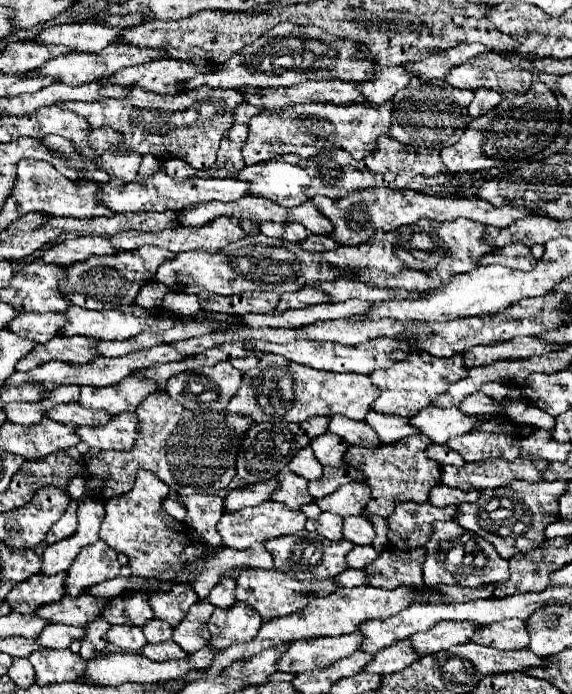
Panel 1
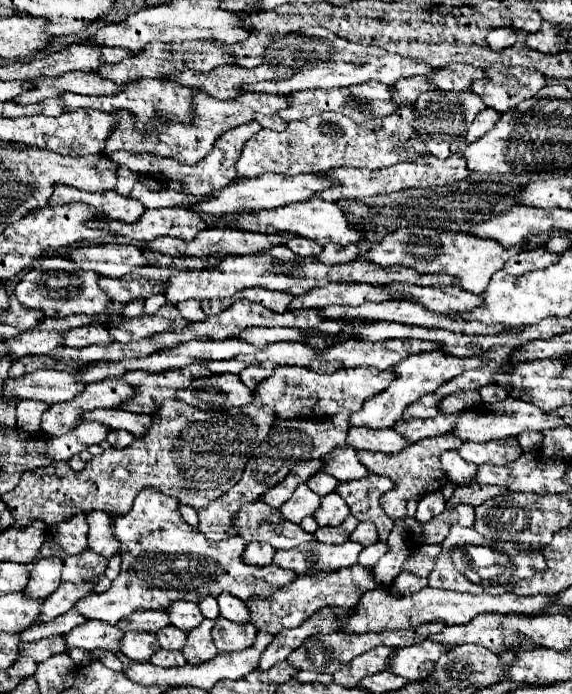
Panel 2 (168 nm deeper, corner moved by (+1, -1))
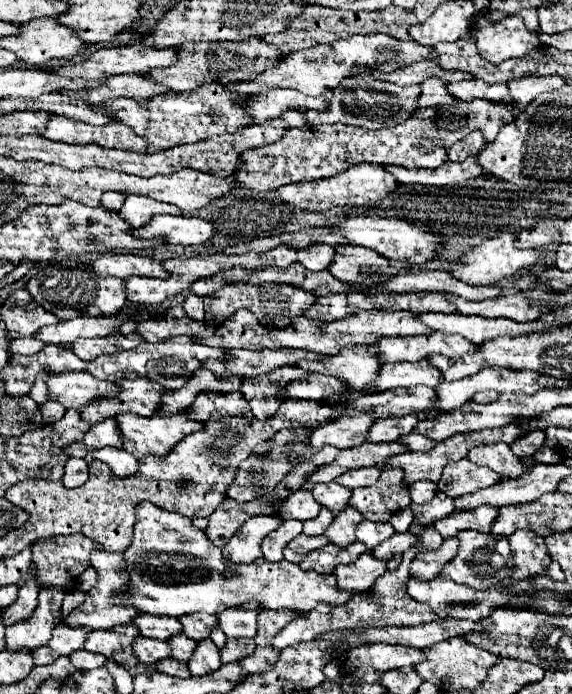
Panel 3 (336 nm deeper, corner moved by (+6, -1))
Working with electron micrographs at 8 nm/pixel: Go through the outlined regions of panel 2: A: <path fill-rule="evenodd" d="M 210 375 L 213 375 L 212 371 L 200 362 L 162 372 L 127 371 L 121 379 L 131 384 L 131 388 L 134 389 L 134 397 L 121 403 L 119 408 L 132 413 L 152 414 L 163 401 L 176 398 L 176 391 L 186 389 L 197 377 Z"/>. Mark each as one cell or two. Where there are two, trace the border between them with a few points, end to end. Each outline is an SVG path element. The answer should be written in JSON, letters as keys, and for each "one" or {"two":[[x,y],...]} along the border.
{"A":"one"}

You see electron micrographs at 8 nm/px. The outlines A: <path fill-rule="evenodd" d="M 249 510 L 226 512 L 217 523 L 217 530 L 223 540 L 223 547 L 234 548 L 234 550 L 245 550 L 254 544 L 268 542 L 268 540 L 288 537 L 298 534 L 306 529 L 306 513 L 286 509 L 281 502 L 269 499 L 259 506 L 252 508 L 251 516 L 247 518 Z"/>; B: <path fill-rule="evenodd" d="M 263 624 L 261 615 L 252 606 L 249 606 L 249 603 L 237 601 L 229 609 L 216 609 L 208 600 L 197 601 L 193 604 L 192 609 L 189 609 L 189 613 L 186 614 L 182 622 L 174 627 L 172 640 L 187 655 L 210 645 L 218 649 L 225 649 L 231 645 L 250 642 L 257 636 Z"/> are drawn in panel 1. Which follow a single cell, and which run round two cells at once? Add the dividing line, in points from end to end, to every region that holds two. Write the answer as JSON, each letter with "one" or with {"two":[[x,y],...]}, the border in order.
{"A":"one","B":{"two":[[215,608],[207,622],[210,644]]}}

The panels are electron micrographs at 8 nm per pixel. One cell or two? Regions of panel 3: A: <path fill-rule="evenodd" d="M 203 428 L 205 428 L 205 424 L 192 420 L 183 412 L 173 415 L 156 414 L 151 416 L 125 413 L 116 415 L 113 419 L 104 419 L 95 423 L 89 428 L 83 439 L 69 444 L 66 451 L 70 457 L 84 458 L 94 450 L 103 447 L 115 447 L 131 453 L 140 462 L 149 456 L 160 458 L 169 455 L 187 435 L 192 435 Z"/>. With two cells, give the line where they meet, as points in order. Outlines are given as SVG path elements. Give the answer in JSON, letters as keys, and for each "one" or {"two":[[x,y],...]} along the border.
{"A":{"two":[[114,419],[122,434],[122,448]]}}

